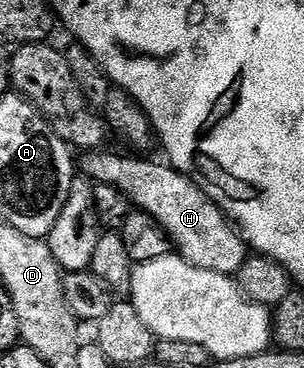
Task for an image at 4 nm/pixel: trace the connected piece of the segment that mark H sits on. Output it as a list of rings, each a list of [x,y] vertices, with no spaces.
[[[90,152],[85,155],[86,158],[83,160],[81,159],[80,166],[84,169],[85,177],[89,178],[91,182],[97,184],[103,182],[104,184],[112,184],[112,188],[120,188],[120,192],[124,192],[126,197],[130,199],[131,203],[139,211],[145,212],[146,214],[152,216],[160,225],[164,228],[164,232],[168,237],[170,237],[173,249],[176,251],[179,258],[183,258],[188,264],[192,264],[196,268],[208,268],[208,272],[220,272],[221,274],[229,274],[231,276],[237,275],[238,269],[242,267],[244,263],[246,263],[246,259],[248,257],[248,247],[246,244],[246,239],[242,237],[239,229],[237,226],[234,225],[233,222],[230,221],[229,218],[226,217],[221,208],[213,202],[213,200],[208,197],[208,195],[203,192],[203,190],[198,187],[190,178],[186,178],[183,174],[179,172],[179,170],[174,169],[173,166],[169,164],[163,164],[161,166],[158,162],[146,162],[150,161],[147,160],[145,157],[142,156],[129,156],[130,158],[125,158],[122,154],[106,154],[107,152]]]

